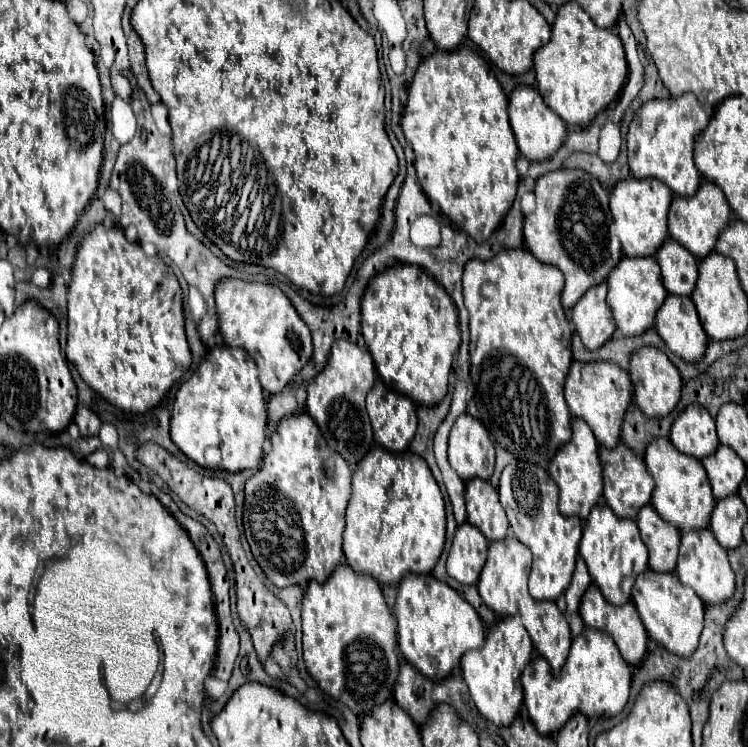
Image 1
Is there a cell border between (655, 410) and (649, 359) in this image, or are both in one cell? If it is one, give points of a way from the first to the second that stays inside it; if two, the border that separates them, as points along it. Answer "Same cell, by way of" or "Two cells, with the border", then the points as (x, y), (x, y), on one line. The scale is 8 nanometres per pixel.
Same cell, by way of (660, 391), (651, 378)

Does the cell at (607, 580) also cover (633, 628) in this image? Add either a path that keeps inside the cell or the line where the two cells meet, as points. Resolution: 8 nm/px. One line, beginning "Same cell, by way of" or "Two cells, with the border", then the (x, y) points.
Two cells, with the border (592, 583), (599, 587), (601, 594), (607, 599), (607, 602), (615, 606), (622, 606), (624, 603), (632, 601)

